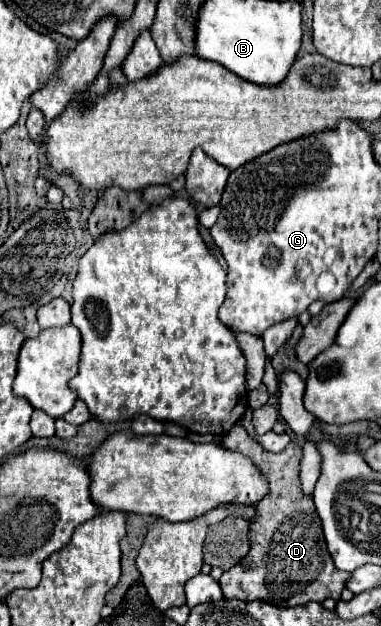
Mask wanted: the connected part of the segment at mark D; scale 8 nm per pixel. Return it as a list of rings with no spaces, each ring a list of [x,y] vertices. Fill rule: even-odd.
[[[239,423],[233,431],[223,435],[221,443],[225,449],[251,457],[253,465],[267,477],[269,483],[269,493],[255,505],[255,517],[249,521],[249,553],[219,579],[223,597],[241,601],[261,599],[277,607],[295,607],[309,601],[321,603],[325,599],[339,601],[349,573],[335,569],[313,499],[301,493],[301,447],[293,441],[285,451],[271,453],[263,449]]]

